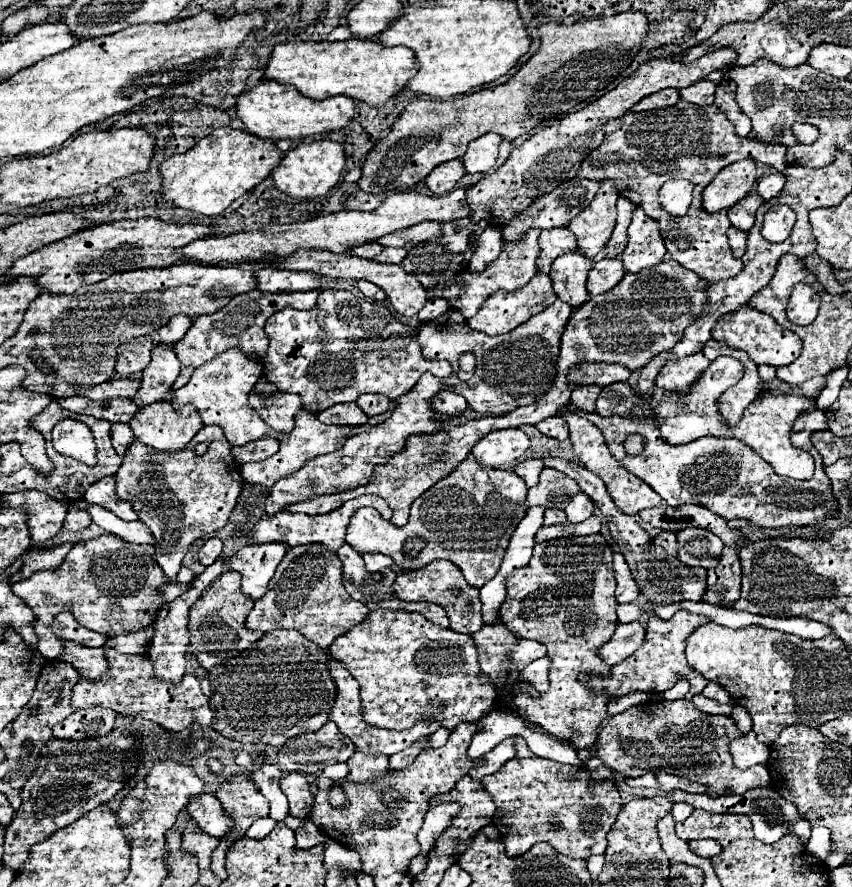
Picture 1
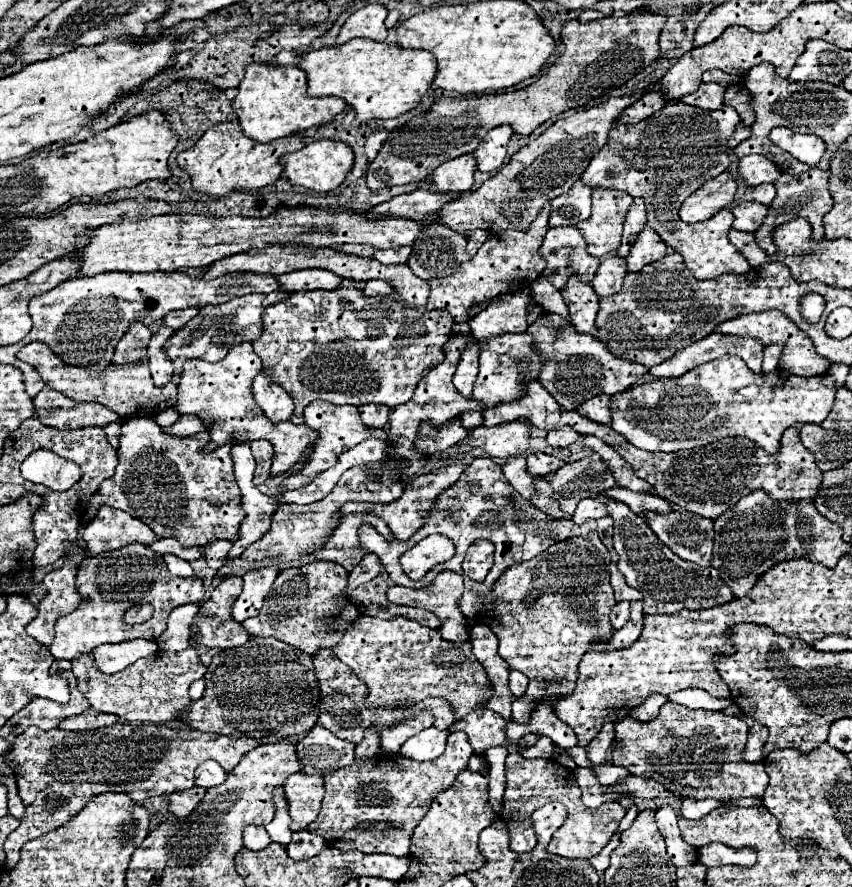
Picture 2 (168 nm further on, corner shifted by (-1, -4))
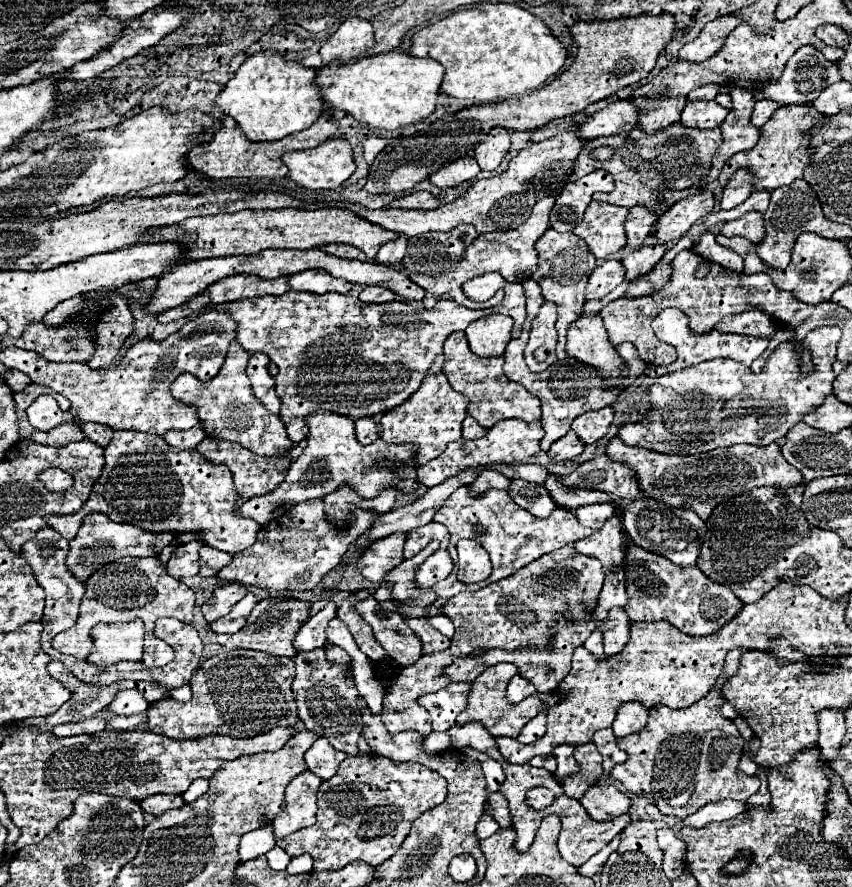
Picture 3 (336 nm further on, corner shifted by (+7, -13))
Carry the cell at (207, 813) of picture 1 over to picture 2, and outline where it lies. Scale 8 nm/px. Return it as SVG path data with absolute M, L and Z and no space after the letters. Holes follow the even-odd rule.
M192 786L190 790L182 790L182 792L176 792L176 794L168 794L166 796L168 810L178 818L186 818L200 804L204 794L206 794L206 790L198 788L198 786Z

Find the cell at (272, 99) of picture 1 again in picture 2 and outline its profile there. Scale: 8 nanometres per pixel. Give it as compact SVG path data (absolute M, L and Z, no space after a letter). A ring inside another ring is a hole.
M248 64L244 80L238 86L238 94L232 100L232 108L240 120L244 134L256 142L270 142L294 132L308 130L332 122L338 112L344 110L344 100L338 98L314 98L306 92L306 72L298 66L270 66Z

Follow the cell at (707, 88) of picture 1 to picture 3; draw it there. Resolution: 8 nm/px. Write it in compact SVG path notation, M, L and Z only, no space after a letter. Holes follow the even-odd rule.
M688 101L682 111L680 123L688 127L714 129L722 125L726 115L728 115L728 109L724 109L716 101Z

